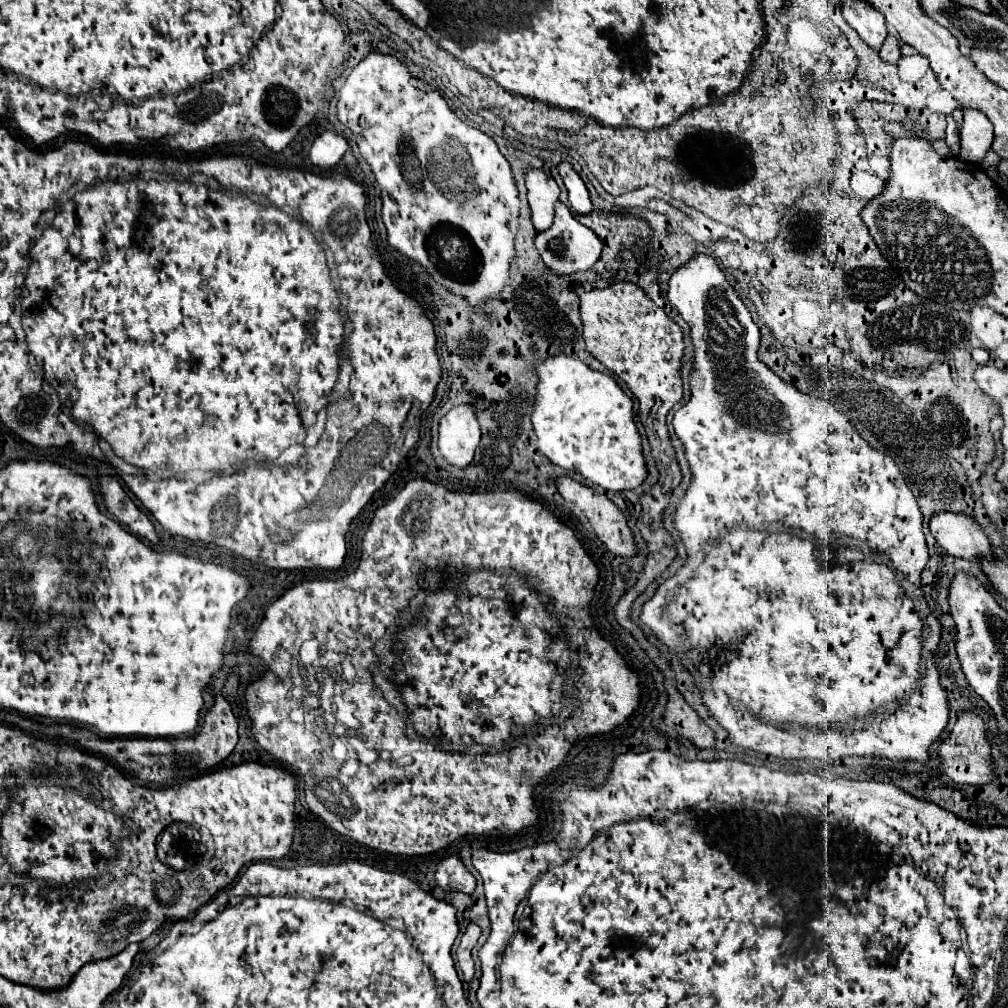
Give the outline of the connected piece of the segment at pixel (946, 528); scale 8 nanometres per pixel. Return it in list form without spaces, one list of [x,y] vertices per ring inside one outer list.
[[[934,513],[930,521],[930,533],[936,543],[952,557],[960,557],[972,563],[992,559],[990,543],[980,531],[976,521],[964,513]]]

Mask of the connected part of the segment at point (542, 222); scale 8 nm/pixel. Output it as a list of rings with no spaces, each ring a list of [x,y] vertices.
[[[528,171],[526,187],[528,187],[528,203],[532,209],[532,223],[540,233],[552,225],[554,205],[558,201],[560,187],[544,171]]]

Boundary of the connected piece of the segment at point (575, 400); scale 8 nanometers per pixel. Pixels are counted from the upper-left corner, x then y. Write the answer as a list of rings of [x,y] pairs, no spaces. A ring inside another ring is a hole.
[[[556,355],[534,363],[534,373],[538,377],[538,385],[536,401],[532,407],[532,425],[538,437],[538,451],[546,455],[554,465],[566,471],[578,471],[586,481],[600,485],[606,491],[638,487],[646,479],[642,443],[632,421],[632,399],[618,387],[618,383],[606,373],[590,369],[586,363],[570,355]]]

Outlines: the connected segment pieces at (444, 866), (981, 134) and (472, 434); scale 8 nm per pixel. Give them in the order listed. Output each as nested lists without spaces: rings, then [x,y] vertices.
[[[452,855],[448,859],[444,859],[438,869],[436,869],[436,885],[440,889],[452,889],[452,891],[462,891],[466,895],[474,893],[476,889],[476,879],[472,877],[472,873],[462,865],[462,861],[458,859],[458,855]]]
[[[964,109],[964,125],[960,129],[960,157],[980,165],[992,145],[992,123],[976,109]]]
[[[470,405],[452,409],[440,421],[438,447],[442,457],[458,469],[464,469],[472,463],[474,451],[480,443],[480,427]]]

